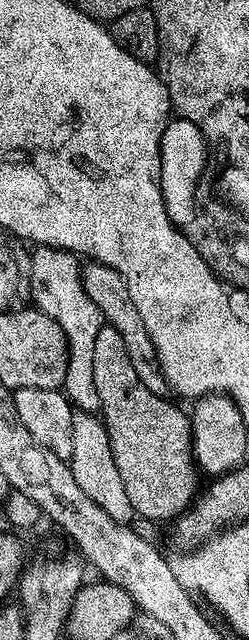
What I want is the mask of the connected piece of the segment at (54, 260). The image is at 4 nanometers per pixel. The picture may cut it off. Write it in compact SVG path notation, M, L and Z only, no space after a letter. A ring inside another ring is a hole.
M40 246L33 252L35 254L30 258L30 298L34 302L31 303L40 312L44 312L52 320L56 320L56 324L60 324L70 353L61 389L70 399L70 404L75 410L83 410L86 414L98 414L102 405L92 376L92 351L96 344L96 335L100 333L100 328L104 325L100 308L96 308L92 294L86 291L86 286L82 283L82 270L78 267L79 259L75 255L71 254L69 250L57 250L51 246Z

